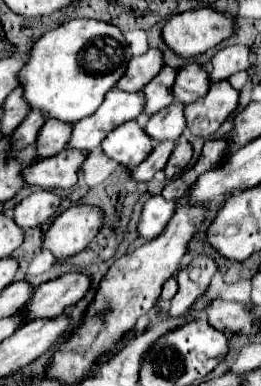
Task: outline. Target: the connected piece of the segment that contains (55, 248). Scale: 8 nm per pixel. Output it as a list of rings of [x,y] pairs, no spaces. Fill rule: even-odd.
[[[74,205],[60,213],[42,237],[42,249],[50,251],[58,261],[86,249],[104,223],[104,213],[96,207]]]

